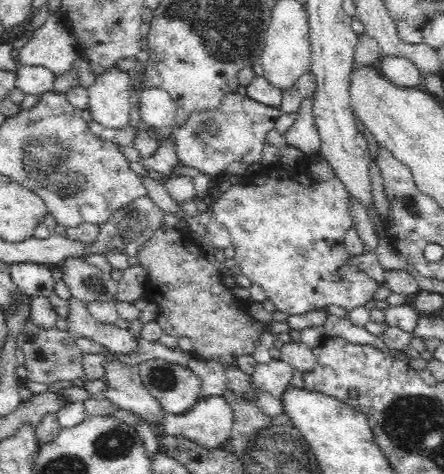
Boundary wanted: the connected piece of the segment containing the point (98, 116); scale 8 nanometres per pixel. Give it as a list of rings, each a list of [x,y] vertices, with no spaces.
[[[117,67],[97,76],[88,90],[89,112],[95,122],[109,130],[123,130],[129,124],[131,107],[131,73]]]

